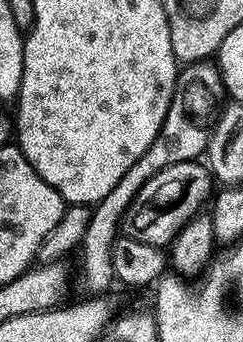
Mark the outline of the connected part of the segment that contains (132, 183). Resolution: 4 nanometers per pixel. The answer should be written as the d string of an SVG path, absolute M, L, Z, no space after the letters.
M209 60L190 63L179 72L174 80L174 94L168 103L168 111L164 115L164 123L148 151L128 167L124 179L104 195L96 208L91 212L88 231L84 235L80 246L82 253L82 277L91 294L102 295L107 292L110 281L115 280L114 268L110 262L110 247L114 244L114 238L119 236L120 226L126 216L126 208L132 203L132 199L156 175L156 171L164 171L164 167L172 167L172 163L184 163L185 161L197 161L203 156L210 142L210 130L220 112L218 100L224 97L222 84L222 72L217 64Z

